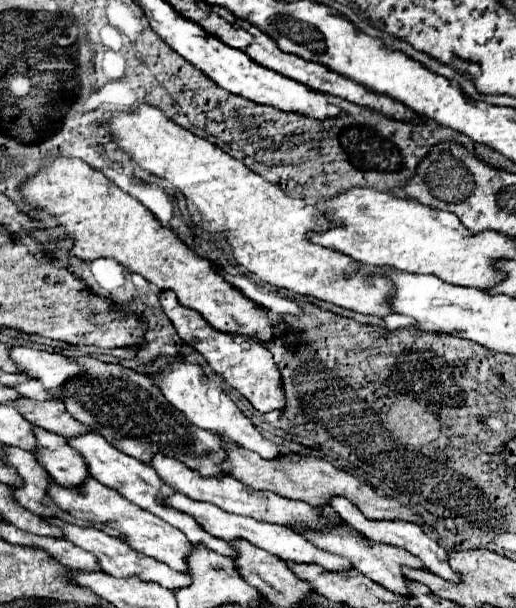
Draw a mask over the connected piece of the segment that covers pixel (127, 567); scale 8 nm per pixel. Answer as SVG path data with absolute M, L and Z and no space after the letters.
M44 518L48 520L50 524L56 524L62 532L64 532L64 540L96 554L96 558L100 560L100 568L106 572L106 574L112 574L112 576L132 576L132 574L138 574L142 580L146 582L158 582L160 586L172 590L172 588L182 588L182 586L188 586L190 584L190 578L186 574L180 574L172 568L168 568L166 564L150 558L150 556L144 556L142 552L136 552L132 550L128 544L124 544L120 538L114 538L114 536L108 536L106 532L100 532L96 528L82 528L82 526L76 526L76 524L70 524L70 522L64 522L60 518Z

